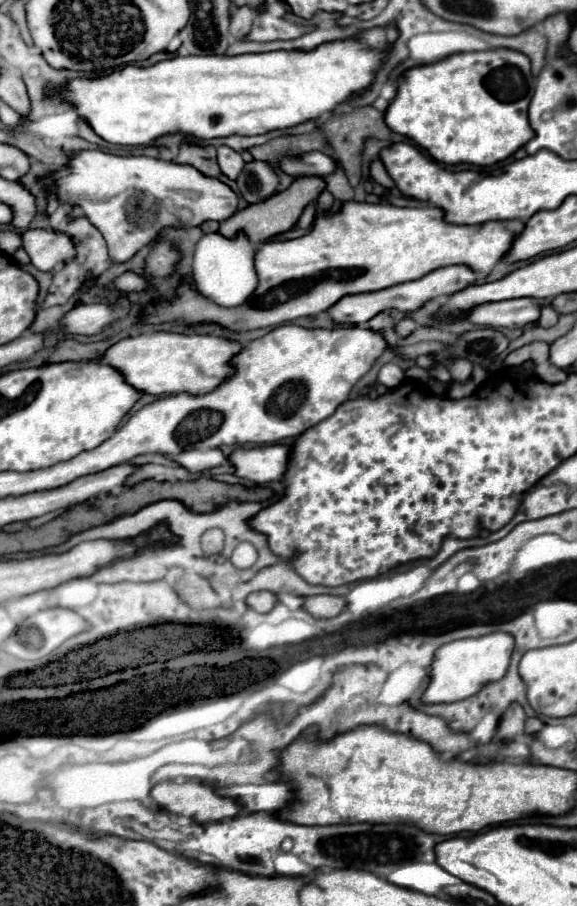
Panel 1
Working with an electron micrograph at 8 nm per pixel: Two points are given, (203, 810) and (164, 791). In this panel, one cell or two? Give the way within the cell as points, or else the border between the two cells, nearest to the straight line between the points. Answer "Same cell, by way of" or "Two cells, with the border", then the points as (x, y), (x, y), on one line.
Same cell, by way of (186, 795)

